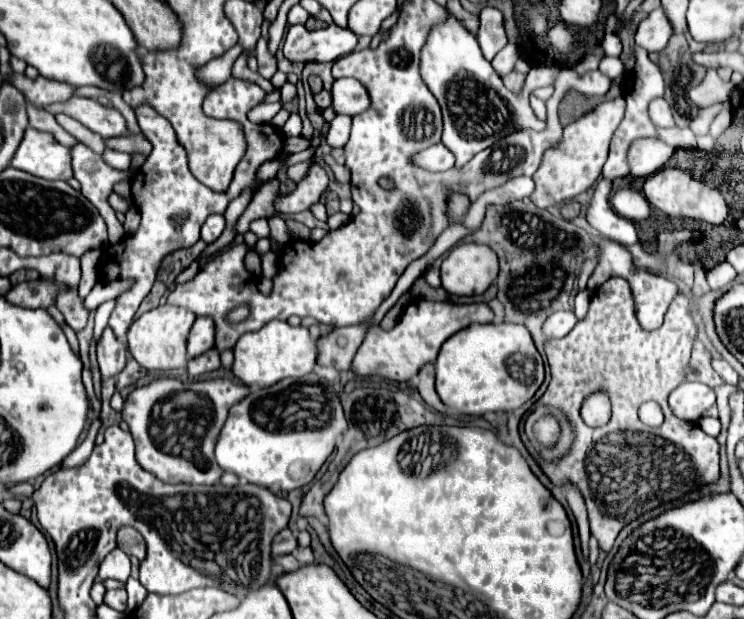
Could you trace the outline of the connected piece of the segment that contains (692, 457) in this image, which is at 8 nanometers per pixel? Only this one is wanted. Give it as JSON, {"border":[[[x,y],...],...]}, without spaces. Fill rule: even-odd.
{"border":[[[610,278],[596,290],[588,320],[578,322],[566,338],[546,342],[546,356],[552,370],[550,384],[570,384],[574,442],[564,458],[546,462],[544,472],[556,484],[572,482],[580,488],[588,506],[590,532],[598,538],[604,552],[610,552],[622,526],[638,514],[662,502],[676,500],[680,490],[688,492],[700,484],[718,480],[716,438],[704,434],[694,422],[676,418],[668,406],[668,394],[686,378],[694,340],[696,324],[690,314],[690,302],[682,292],[670,304],[660,330],[644,332],[636,320],[628,282]],[[596,388],[606,388],[612,400],[612,420],[606,428],[588,428],[578,414],[584,396]],[[652,398],[662,406],[666,420],[654,430],[654,442],[644,440],[638,446],[634,436],[648,430],[638,418],[638,408]],[[650,444],[654,444],[652,450]]]}

